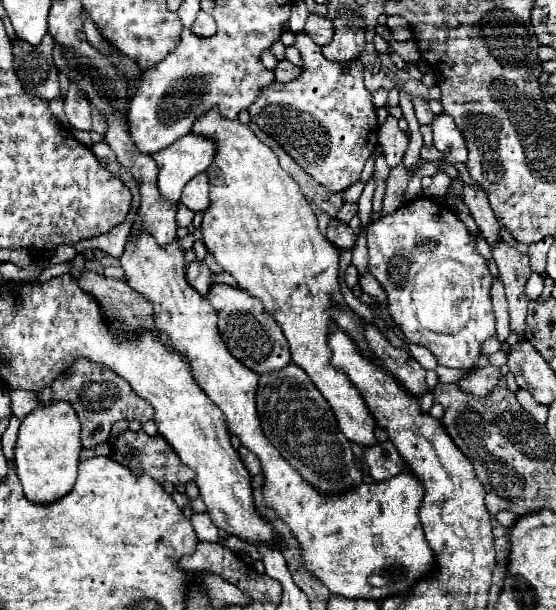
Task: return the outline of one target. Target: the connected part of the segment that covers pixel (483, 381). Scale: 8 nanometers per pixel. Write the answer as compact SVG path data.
M486 365L486 367L476 367L472 369L466 377L462 377L458 381L458 387L462 391L466 391L468 395L474 395L474 397L486 397L490 395L498 381L500 381L500 367L494 367L494 365Z

